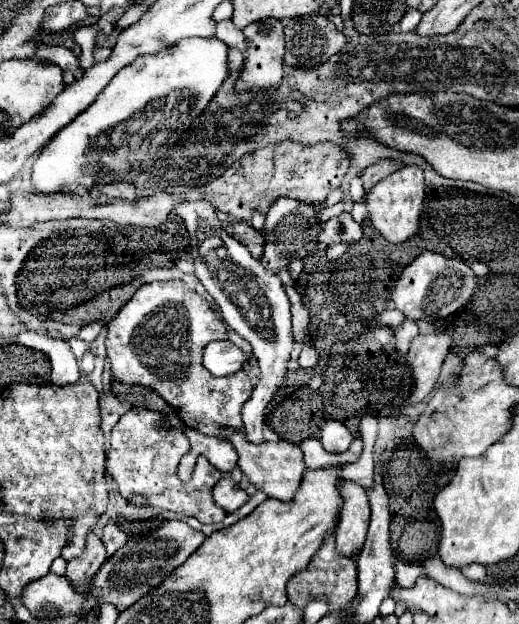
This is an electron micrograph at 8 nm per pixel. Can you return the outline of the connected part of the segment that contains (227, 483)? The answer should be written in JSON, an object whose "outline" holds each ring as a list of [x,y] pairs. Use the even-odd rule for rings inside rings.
{"outline":[[[222,478],[214,488],[212,488],[212,498],[214,502],[226,510],[226,512],[234,512],[238,510],[246,500],[248,494],[232,480],[232,478]]]}

